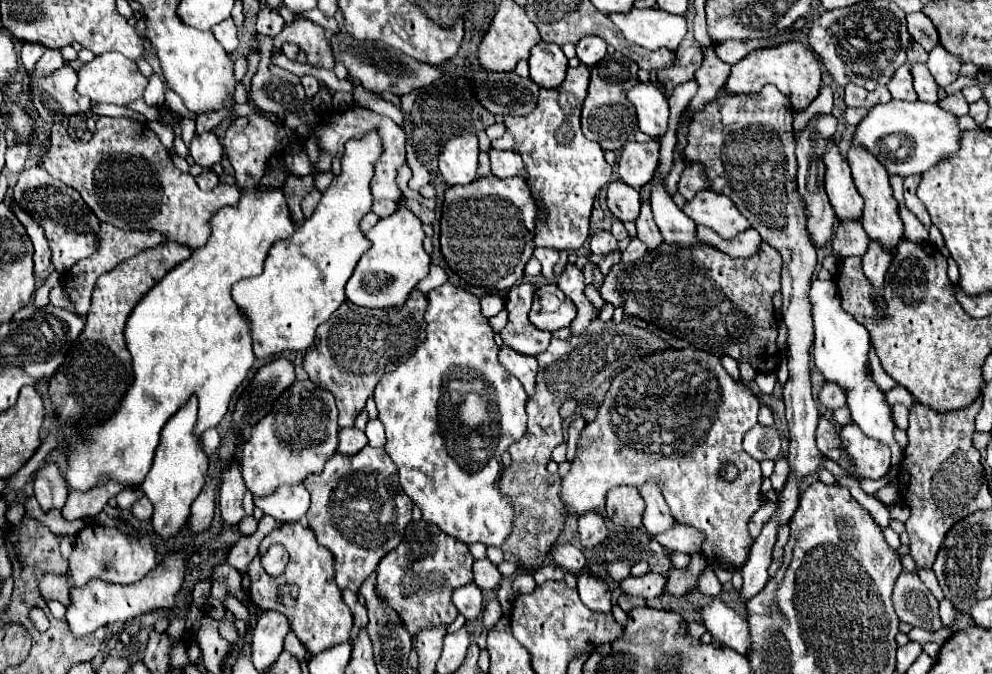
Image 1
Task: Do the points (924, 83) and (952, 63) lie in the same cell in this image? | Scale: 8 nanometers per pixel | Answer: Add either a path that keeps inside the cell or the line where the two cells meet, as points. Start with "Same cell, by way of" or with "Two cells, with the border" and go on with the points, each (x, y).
Two cells, with the border (926, 63), (927, 67), (929, 68), (929, 71), (931, 72), (931, 75), (935, 78), (935, 81), (937, 82), (937, 85), (939, 87)

